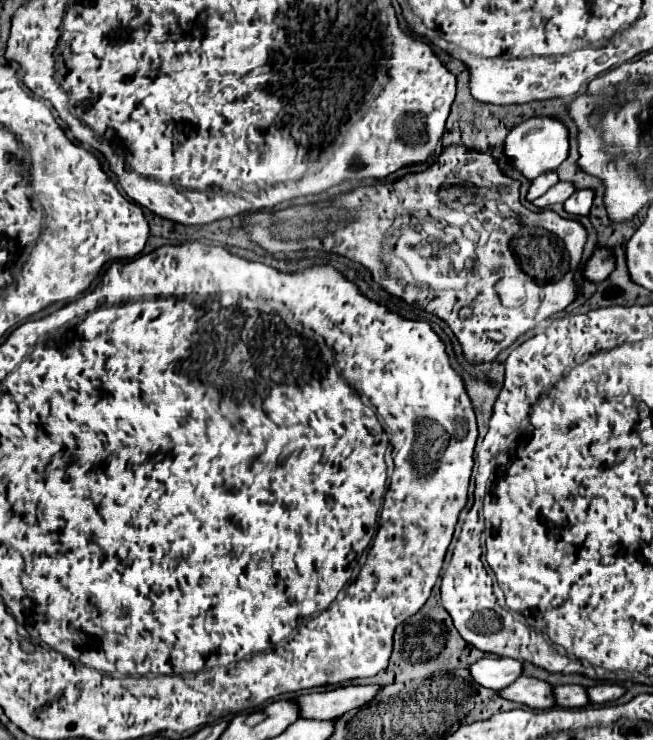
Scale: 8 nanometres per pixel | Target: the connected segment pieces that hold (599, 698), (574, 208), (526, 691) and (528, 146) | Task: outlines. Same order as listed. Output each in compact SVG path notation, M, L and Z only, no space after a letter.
M605 682L605 684L597 684L597 686L587 688L587 692L589 692L589 700L591 700L593 704L605 704L605 702L613 702L613 700L621 698L627 690L625 690L625 686L621 686L621 684Z
M581 188L581 190L575 190L567 200L565 200L565 210L569 214L575 214L575 216L585 216L593 204L593 198L595 198L595 192L591 188Z
M531 676L517 678L509 688L501 690L501 696L505 696L507 700L513 700L513 702L527 704L531 708L539 708L539 710L555 706L553 686L543 680L531 678Z
M535 116L527 122L515 126L507 140L505 140L505 154L511 158L513 166L527 176L529 180L541 176L547 170L555 170L561 166L561 162L569 156L569 128L559 118L549 116Z

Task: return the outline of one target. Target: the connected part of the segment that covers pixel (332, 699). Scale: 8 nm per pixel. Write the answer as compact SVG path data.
M367 684L367 686L339 686L335 690L327 692L311 692L297 696L297 702L301 704L301 718L339 718L345 712L359 708L373 700L373 696L381 690L379 684Z

